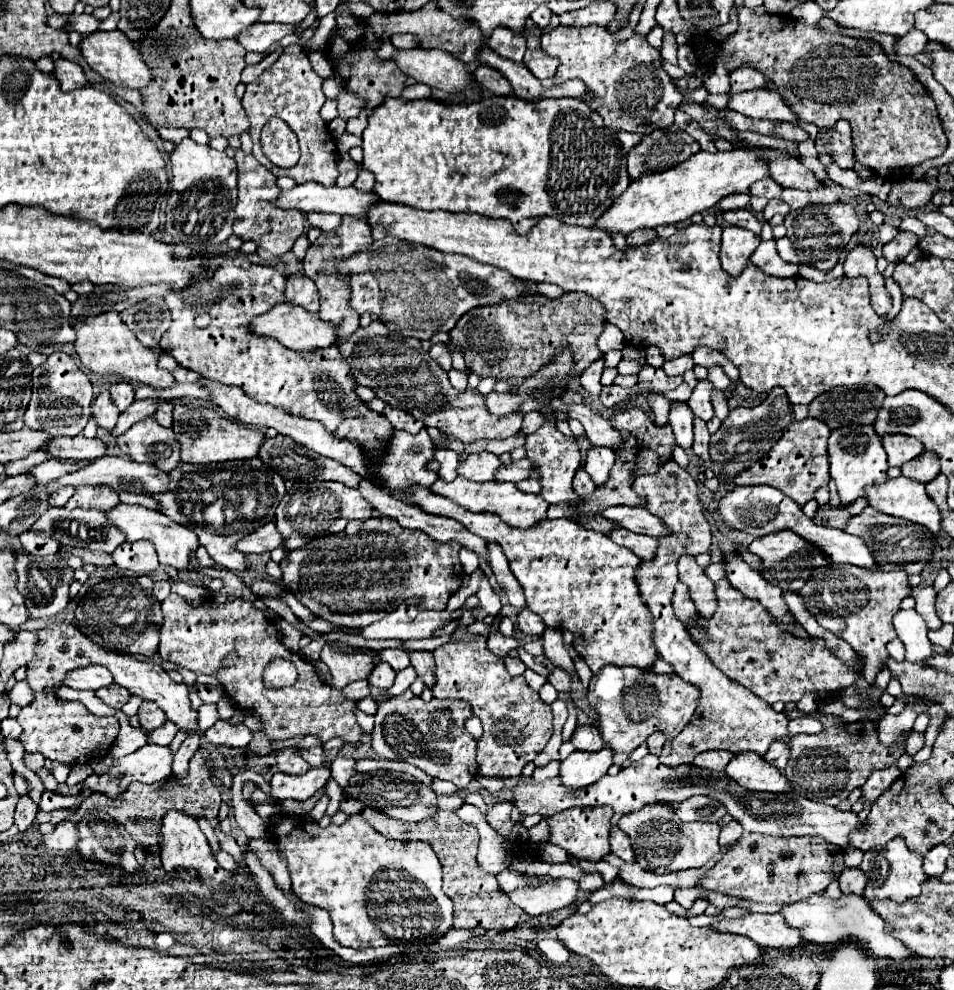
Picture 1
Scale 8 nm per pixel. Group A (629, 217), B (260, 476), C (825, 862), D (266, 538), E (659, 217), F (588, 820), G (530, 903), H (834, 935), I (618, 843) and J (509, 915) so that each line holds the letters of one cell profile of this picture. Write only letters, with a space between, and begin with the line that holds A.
A E
B
C
D
F
G
H
I
J

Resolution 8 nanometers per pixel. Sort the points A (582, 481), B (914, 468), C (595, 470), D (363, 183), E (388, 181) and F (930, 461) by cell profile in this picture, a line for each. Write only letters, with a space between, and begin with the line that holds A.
A
B F
C
D
E

